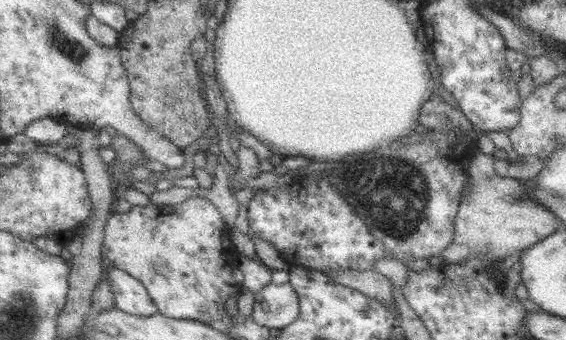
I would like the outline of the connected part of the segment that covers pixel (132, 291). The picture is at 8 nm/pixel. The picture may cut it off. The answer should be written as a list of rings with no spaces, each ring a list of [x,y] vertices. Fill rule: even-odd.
[[[111,266],[106,277],[114,291],[117,308],[138,316],[152,316],[160,311],[146,285],[132,274]]]

